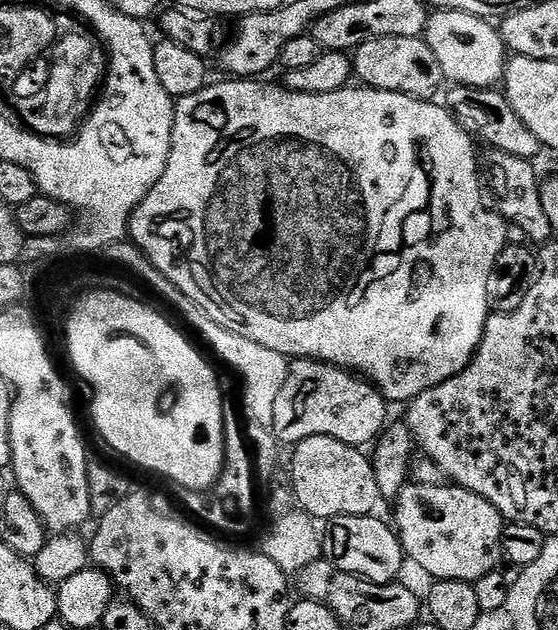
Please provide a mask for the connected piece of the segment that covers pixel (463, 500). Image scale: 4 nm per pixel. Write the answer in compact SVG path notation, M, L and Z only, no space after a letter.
M409 483L397 497L394 498L396 505L396 521L394 520L394 528L400 538L400 546L404 548L404 556L409 562L412 561L424 573L429 573L429 578L437 581L471 581L475 583L478 579L482 579L482 575L490 575L490 571L500 569L504 561L504 548L502 547L502 535L504 534L504 526L506 524L504 516L494 508L489 501L482 499L482 495L474 495L474 491L469 489L461 489L455 483L445 483L443 485L418 485Z

